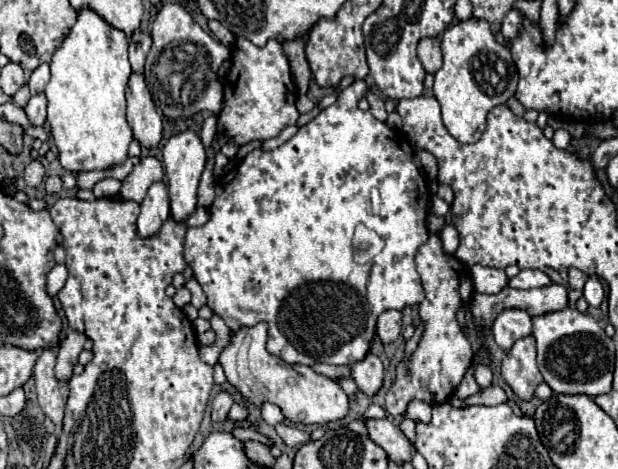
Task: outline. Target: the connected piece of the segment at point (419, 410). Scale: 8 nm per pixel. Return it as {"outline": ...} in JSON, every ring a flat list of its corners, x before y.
{"outline":[[412,400,406,408,406,418,412,418,416,422,424,422,424,420,430,420,430,410,432,406,422,402,422,400]]}

